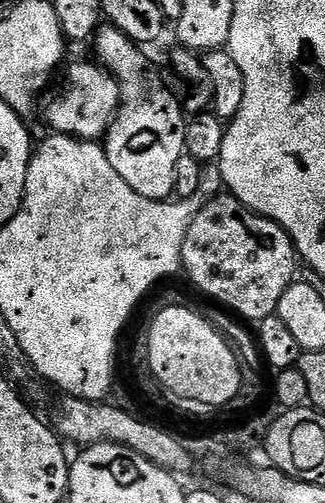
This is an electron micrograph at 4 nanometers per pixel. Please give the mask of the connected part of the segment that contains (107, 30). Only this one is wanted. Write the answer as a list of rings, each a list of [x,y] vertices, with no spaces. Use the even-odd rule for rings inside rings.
[[[112,27],[98,28],[96,41],[100,64],[116,77],[121,91],[117,116],[103,138],[107,159],[111,159],[111,167],[115,167],[139,195],[156,201],[170,200],[177,188],[179,159],[186,153],[187,117],[182,102],[179,97],[177,101],[176,95],[163,82],[157,81],[145,58],[146,50],[123,31]]]

